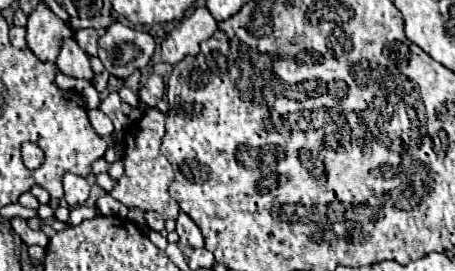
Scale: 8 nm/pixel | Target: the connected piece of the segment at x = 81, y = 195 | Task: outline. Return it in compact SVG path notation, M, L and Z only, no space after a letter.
M68 172L64 176L64 200L68 202L68 206L74 208L84 204L88 196L90 196L90 184L86 182L86 178Z

